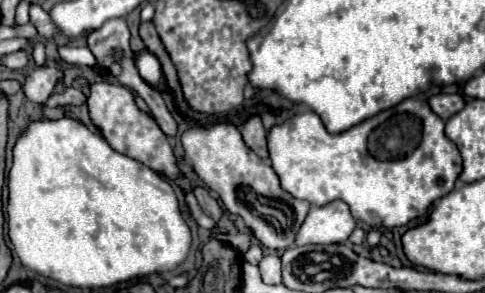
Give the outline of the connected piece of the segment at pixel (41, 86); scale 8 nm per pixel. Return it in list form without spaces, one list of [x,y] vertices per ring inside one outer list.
[[[34,67],[28,77],[26,77],[26,83],[24,83],[24,93],[30,101],[36,101],[36,103],[44,103],[52,89],[54,89],[54,83],[60,79],[60,71],[54,69],[54,67]]]

